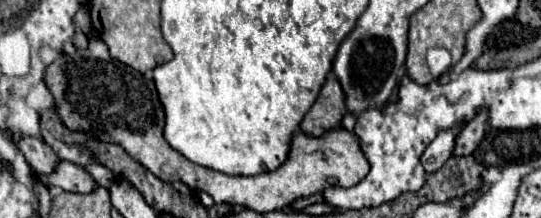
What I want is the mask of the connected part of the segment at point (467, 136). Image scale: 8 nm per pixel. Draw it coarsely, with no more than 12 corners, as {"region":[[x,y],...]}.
{"region":[[487,110],[463,126],[455,154],[471,154],[487,128]]}

